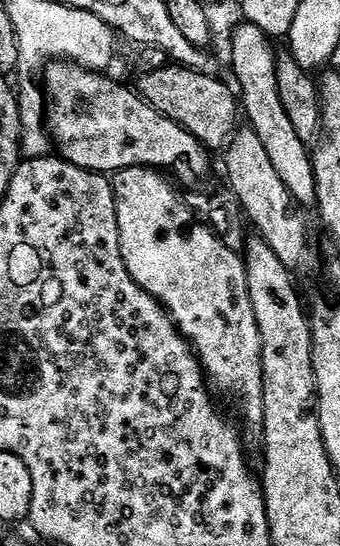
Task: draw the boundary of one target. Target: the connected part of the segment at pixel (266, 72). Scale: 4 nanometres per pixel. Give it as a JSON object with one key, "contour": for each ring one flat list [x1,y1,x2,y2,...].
{"contour":[[246,21,240,24,231,35,231,67,235,70,236,81,239,82,237,91,241,96,242,114,257,133,257,137,261,137,261,146,267,150,281,181,285,181,285,189,289,189,296,204,304,208,314,208,317,185,315,170,311,164,312,152,308,144,303,143,301,137,297,137,293,124,289,122,289,113,285,113,285,105,281,105,281,97,277,93,277,51,271,48,272,40,261,29,257,29,257,25]]}

